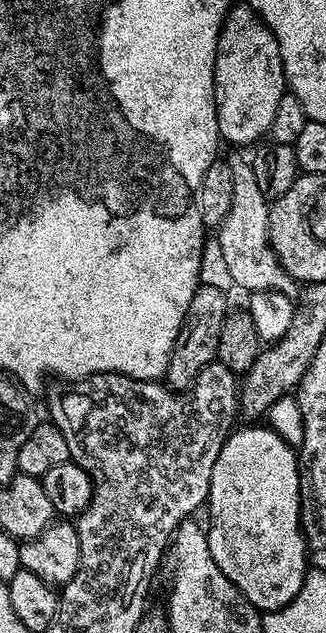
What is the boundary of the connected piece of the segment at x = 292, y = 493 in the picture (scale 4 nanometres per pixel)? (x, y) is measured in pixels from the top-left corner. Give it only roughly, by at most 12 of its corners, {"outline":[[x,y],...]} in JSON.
{"outline":[[267,424],[210,476],[214,564],[261,612],[310,569],[300,463]]}

